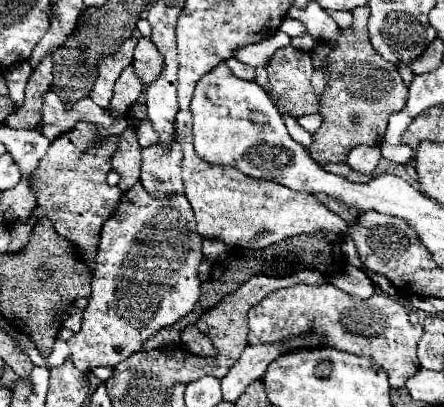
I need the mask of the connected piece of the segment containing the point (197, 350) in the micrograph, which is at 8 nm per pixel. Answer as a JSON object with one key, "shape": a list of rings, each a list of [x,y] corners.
{"shape":[[[188,325],[182,331],[180,343],[182,343],[182,347],[186,347],[190,353],[194,353],[198,357],[216,357],[216,349],[214,349],[212,341],[196,325]]]}

